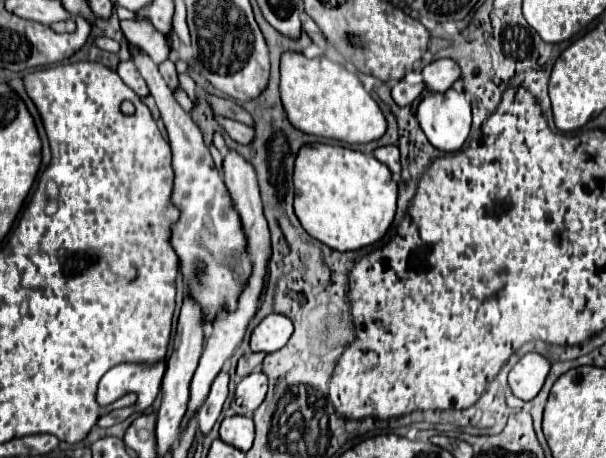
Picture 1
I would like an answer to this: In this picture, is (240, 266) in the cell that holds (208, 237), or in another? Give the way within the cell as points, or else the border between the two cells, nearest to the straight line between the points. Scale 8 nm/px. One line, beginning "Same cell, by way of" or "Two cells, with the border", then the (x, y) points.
Same cell, by way of (224, 254)

